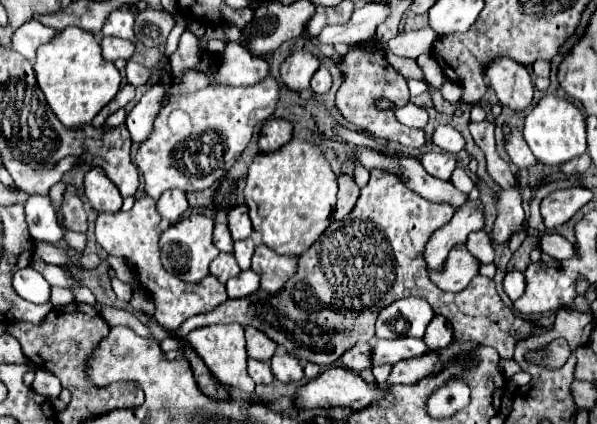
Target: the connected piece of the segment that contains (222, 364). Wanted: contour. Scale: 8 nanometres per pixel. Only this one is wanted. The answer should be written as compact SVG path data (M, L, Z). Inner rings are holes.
M222 324L222 326L204 326L204 328L196 328L192 330L188 336L184 338L167 337L162 344L161 350L166 353L173 350L182 350L184 346L190 346L210 368L210 372L228 386L234 386L242 392L252 394L254 392L254 382L246 372L246 342L244 342L244 328L240 324Z

